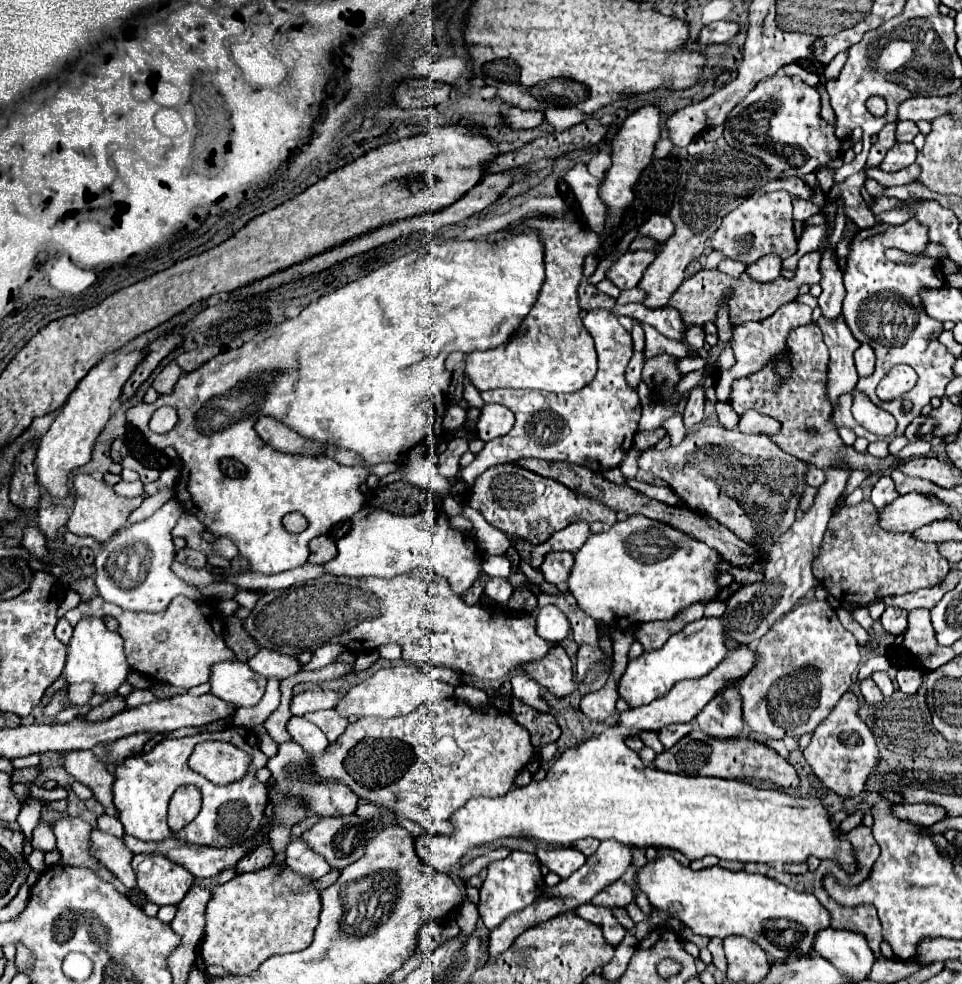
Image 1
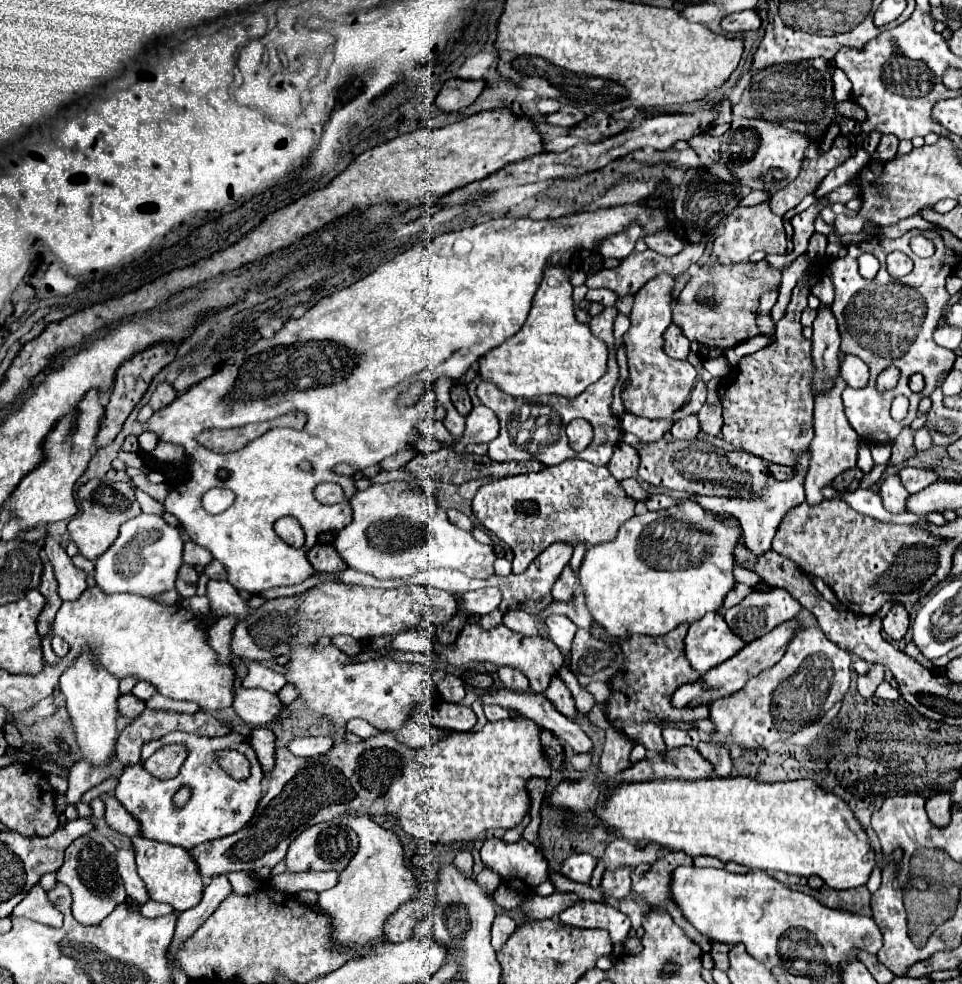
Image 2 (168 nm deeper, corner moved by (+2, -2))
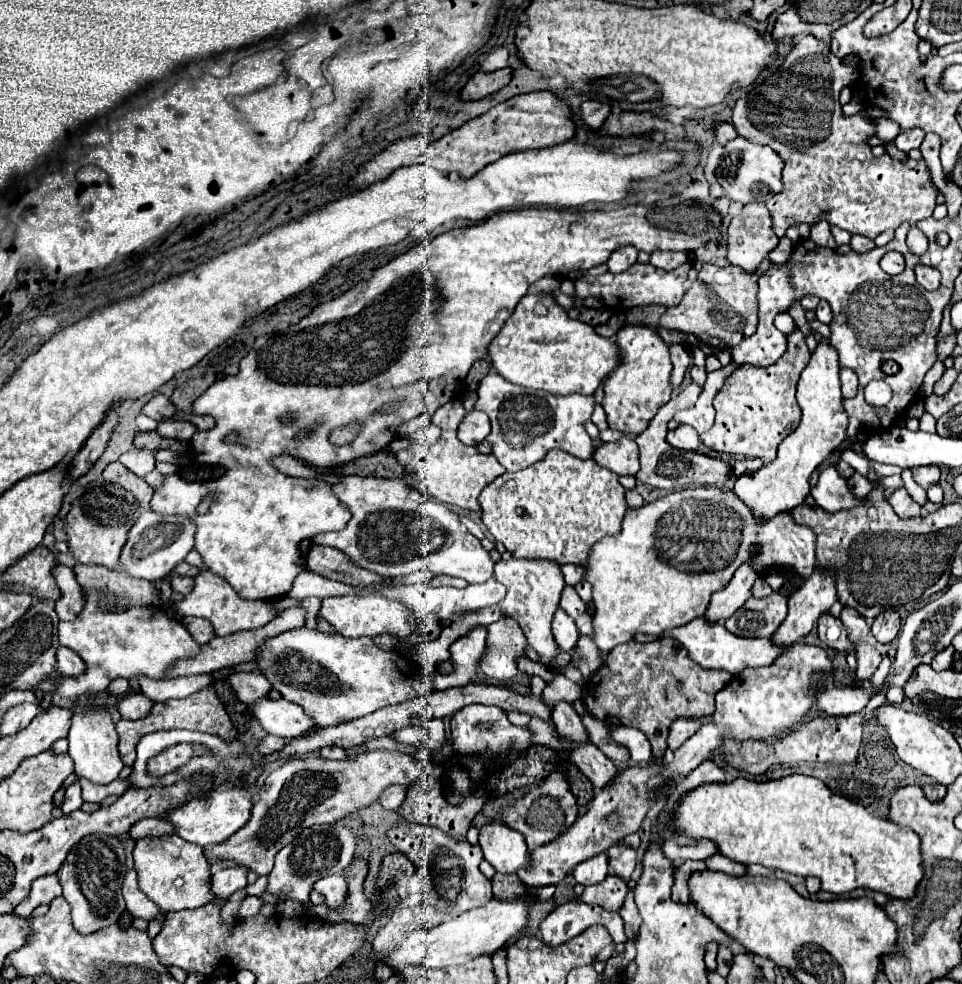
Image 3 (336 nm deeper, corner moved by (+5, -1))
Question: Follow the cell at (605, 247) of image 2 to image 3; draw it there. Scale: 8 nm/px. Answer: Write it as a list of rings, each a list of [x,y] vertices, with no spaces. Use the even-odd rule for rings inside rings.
[[[620,247],[618,251],[614,251],[608,259],[608,269],[612,273],[622,273],[626,269],[630,269],[630,265],[636,263],[638,251],[634,247]]]

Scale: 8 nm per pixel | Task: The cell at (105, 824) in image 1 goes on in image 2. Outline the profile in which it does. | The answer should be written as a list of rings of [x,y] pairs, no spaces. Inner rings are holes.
[[[139,836],[131,838],[131,842],[135,848],[135,856],[137,856],[137,872],[139,872],[141,880],[145,882],[151,900],[171,904],[175,908],[175,912],[183,912],[183,910],[199,904],[203,882],[201,882],[195,862],[191,860],[191,854],[185,848],[154,840],[145,840]]]

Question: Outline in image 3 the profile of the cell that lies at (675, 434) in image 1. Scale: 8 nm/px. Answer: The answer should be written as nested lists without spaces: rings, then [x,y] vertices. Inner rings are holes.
[[[638,325],[622,327],[616,335],[616,343],[622,349],[622,363],[604,383],[602,407],[606,411],[606,421],[610,429],[642,433],[658,409],[670,401],[672,363],[668,357],[668,345],[654,329]]]

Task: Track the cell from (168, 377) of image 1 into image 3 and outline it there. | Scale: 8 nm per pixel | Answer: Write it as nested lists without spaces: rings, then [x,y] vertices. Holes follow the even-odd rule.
[[[158,393],[152,401],[148,401],[148,403],[144,405],[142,413],[160,423],[162,419],[172,419],[172,417],[176,415],[176,407],[170,403],[168,397],[164,397],[162,393]]]

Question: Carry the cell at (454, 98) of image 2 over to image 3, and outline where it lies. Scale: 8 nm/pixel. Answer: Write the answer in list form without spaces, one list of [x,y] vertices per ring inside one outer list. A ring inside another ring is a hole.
[[[500,69],[500,71],[492,71],[492,73],[476,73],[468,85],[462,91],[462,99],[464,101],[474,101],[474,99],[482,99],[488,97],[496,91],[500,91],[502,87],[506,87],[512,79],[512,69]]]

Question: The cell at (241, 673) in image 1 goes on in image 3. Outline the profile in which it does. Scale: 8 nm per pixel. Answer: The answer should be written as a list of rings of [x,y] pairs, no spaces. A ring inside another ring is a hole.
[[[264,697],[250,705],[250,711],[268,733],[286,739],[302,737],[316,727],[314,719],[306,715],[300,705],[290,703],[286,699],[272,701]]]

